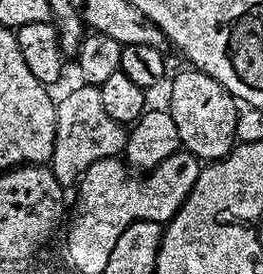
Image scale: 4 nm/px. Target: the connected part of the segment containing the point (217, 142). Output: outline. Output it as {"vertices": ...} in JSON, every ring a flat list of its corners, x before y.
{"vertices":[[199,69,185,70,172,75,169,86,167,111,176,123,179,143,201,162,222,160,234,148,239,106,235,98,216,79]]}

